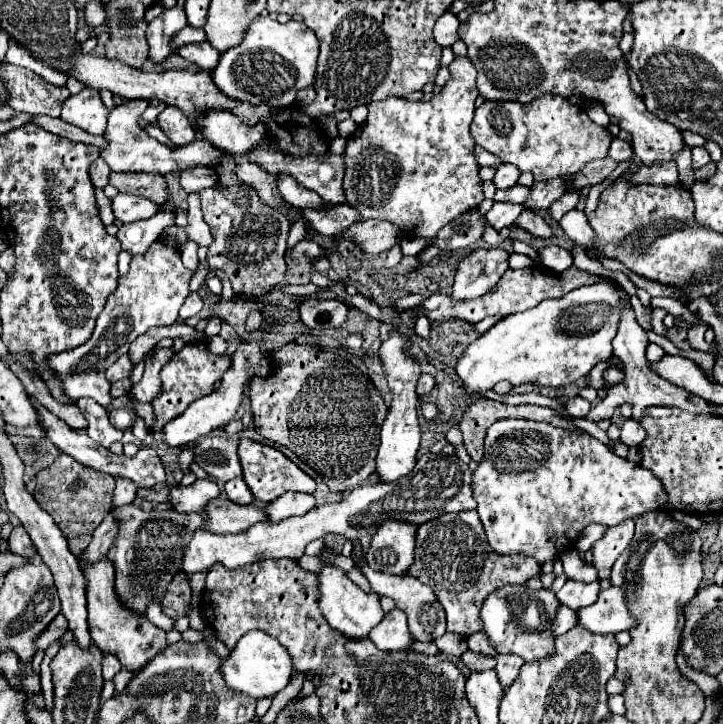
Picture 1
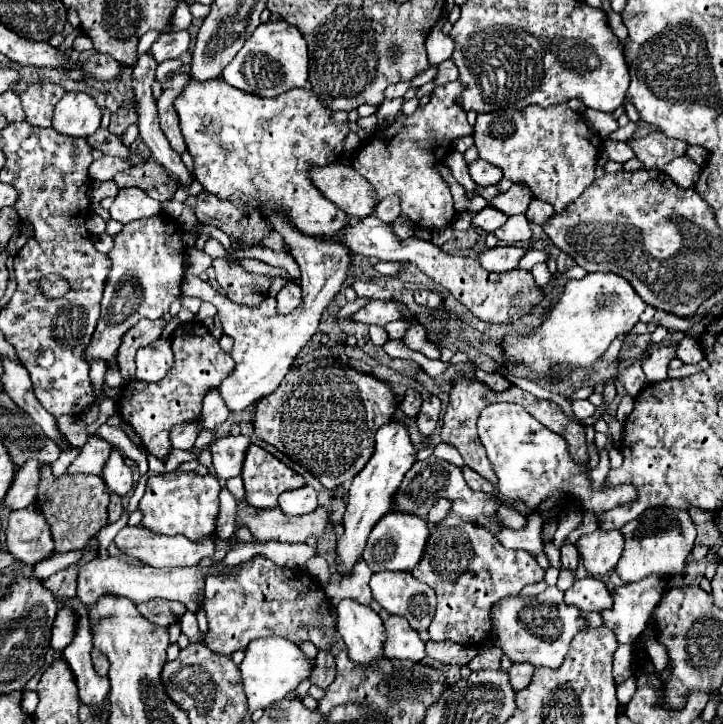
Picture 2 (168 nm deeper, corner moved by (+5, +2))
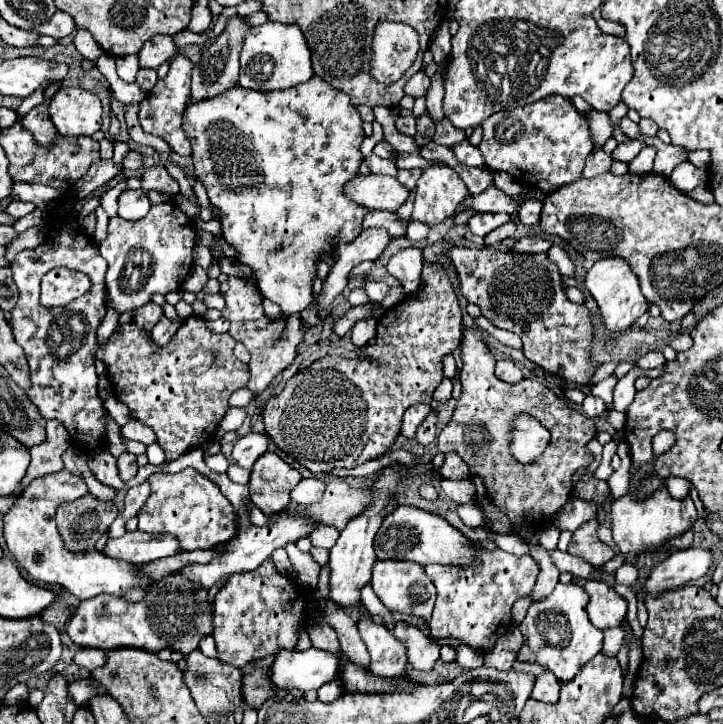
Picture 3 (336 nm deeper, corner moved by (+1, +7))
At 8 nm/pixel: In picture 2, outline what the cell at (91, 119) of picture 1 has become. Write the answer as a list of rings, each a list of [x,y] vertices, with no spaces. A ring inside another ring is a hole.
[[[66,92],[54,108],[52,128],[66,136],[86,138],[100,126],[102,110],[96,100],[86,92]]]

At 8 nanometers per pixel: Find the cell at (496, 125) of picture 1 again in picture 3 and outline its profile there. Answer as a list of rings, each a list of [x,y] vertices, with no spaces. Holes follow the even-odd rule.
[[[546,97],[534,105],[518,107],[510,113],[494,113],[484,123],[484,139],[478,145],[486,167],[492,171],[506,171],[518,183],[540,187],[544,193],[568,185],[582,177],[584,161],[594,149],[588,119],[580,115],[564,97]]]

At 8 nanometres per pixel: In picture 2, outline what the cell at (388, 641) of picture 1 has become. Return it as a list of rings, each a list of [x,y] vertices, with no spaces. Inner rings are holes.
[[[390,616],[384,622],[386,628],[386,640],[384,640],[384,656],[388,658],[408,658],[412,662],[420,662],[424,652],[424,642],[420,640],[418,632],[410,628],[406,618],[402,616]]]

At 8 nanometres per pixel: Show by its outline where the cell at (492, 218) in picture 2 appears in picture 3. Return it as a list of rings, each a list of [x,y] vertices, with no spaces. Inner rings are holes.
[[[478,213],[478,215],[472,215],[470,217],[468,227],[470,227],[470,231],[474,235],[484,237],[486,233],[494,231],[496,227],[500,227],[500,225],[504,225],[508,221],[510,221],[510,215],[508,213],[494,213],[494,215],[490,215],[490,213]]]

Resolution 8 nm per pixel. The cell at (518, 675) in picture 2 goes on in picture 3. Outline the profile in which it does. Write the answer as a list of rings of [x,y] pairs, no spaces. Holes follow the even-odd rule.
[[[550,671],[542,673],[536,679],[536,685],[534,685],[534,691],[532,691],[532,699],[544,701],[544,703],[558,703],[558,697],[560,697],[558,679]]]

